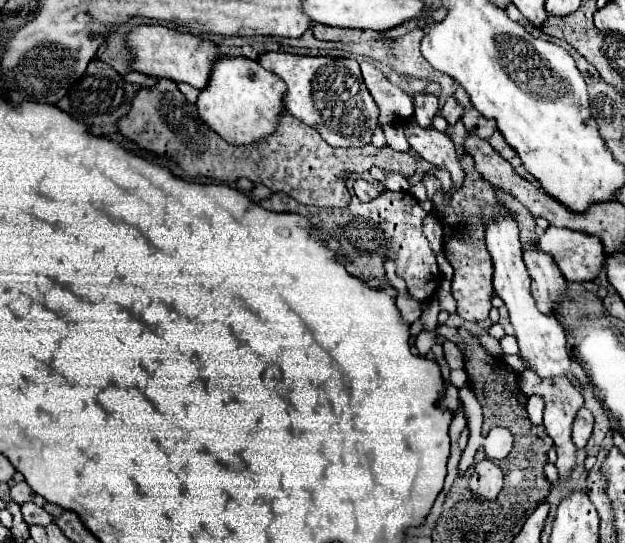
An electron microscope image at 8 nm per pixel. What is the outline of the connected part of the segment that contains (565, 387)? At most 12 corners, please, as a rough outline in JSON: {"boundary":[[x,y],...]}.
{"boundary":[[524,370],[526,396],[546,402],[544,426],[566,484],[577,448],[572,441],[580,390],[566,376],[540,378]]}

